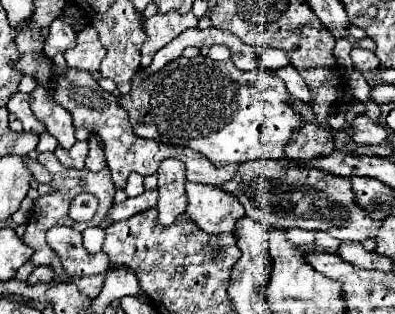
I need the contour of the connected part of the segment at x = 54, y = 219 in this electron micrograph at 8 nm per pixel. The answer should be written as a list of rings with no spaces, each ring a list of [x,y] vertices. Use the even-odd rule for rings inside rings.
[[[40,153],[40,155],[38,155],[38,161],[52,173],[52,181],[50,181],[52,191],[46,193],[46,195],[40,195],[40,197],[34,201],[34,213],[32,213],[30,221],[28,221],[28,227],[26,227],[26,233],[24,233],[22,241],[34,249],[34,255],[32,255],[30,261],[32,261],[36,267],[40,267],[40,265],[50,267],[50,269],[54,271],[54,279],[52,279],[52,281],[60,281],[60,283],[62,283],[64,277],[68,277],[68,275],[66,275],[66,273],[60,273],[58,257],[56,257],[56,253],[52,253],[52,249],[48,249],[48,245],[46,245],[46,239],[44,239],[44,237],[46,237],[46,231],[48,231],[50,227],[54,227],[54,225],[68,225],[68,227],[72,227],[72,229],[76,229],[76,231],[84,231],[84,229],[88,229],[88,227],[98,225],[98,223],[104,219],[104,215],[108,213],[108,209],[114,205],[114,183],[112,183],[112,175],[110,175],[110,169],[108,169],[108,167],[104,167],[102,171],[96,171],[96,173],[94,173],[94,171],[88,171],[88,169],[84,169],[84,171],[78,171],[78,169],[64,169],[64,167],[56,161],[56,155],[54,155],[54,153]],[[84,191],[94,193],[94,195],[98,197],[100,205],[98,205],[98,211],[96,211],[96,215],[94,215],[92,221],[88,221],[88,223],[76,223],[76,221],[72,221],[72,219],[68,217],[68,205],[70,205],[70,201],[72,201],[76,195],[80,195],[80,193],[84,193]]]

